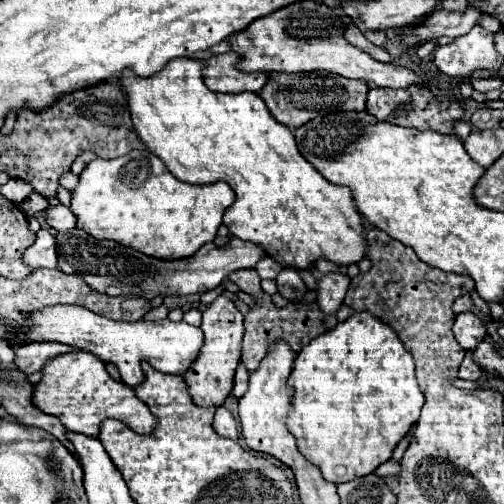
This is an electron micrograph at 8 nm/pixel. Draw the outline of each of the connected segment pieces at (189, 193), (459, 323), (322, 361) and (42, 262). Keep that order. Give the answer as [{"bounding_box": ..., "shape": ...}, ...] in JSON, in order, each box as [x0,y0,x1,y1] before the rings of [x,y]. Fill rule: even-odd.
[{"bounding_box":[71,149,235,259],"shape":[[[135,149],[119,159],[97,157],[95,161],[91,161],[79,175],[79,185],[71,193],[71,211],[77,215],[77,227],[85,229],[89,235],[97,239],[111,239],[125,247],[133,247],[145,255],[159,259],[181,259],[195,255],[201,245],[215,239],[217,229],[221,225],[221,217],[233,201],[235,191],[225,181],[209,185],[191,185],[179,181],[165,169],[159,157],[155,157],[149,151]]]},{"bounding_box":[453,311,487,349],"shape":[[[465,311],[465,313],[459,313],[455,317],[453,333],[455,333],[457,343],[463,349],[475,349],[477,343],[481,343],[485,339],[487,329],[485,329],[485,325],[481,323],[481,319],[475,313]]]},{"bounding_box":[287,313,425,483],"shape":[[[353,313],[349,319],[337,323],[335,329],[321,333],[307,343],[295,359],[289,385],[293,387],[291,411],[287,415],[287,429],[295,435],[299,451],[317,465],[327,481],[345,483],[355,477],[373,473],[381,463],[391,459],[397,443],[407,435],[411,425],[419,419],[425,397],[415,379],[415,361],[399,341],[397,333],[371,317],[371,313]]]},{"bounding_box":[23,229,57,267],"shape":[[[47,229],[37,231],[35,243],[23,253],[23,261],[33,267],[57,267],[57,249],[55,249],[55,237]]]}]

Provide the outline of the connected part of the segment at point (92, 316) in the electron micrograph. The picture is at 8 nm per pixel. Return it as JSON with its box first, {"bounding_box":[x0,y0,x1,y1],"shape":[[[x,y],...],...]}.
{"bounding_box":[25,305,203,387],"shape":[[[55,305],[35,311],[31,313],[31,323],[31,333],[25,335],[27,341],[59,341],[89,351],[105,363],[115,363],[121,371],[121,379],[131,387],[137,387],[145,379],[145,373],[141,369],[143,359],[147,359],[161,373],[183,375],[203,345],[203,331],[185,321],[111,321],[81,305]]]}

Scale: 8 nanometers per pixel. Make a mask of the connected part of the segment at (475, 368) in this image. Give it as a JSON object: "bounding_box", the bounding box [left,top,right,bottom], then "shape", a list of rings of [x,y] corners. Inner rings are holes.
{"bounding_box":[459,351,483,381],"shape":[[[467,351],[467,353],[465,353],[465,359],[463,359],[461,367],[459,367],[459,377],[461,377],[461,379],[471,379],[471,381],[475,381],[475,379],[479,379],[481,375],[483,375],[483,369],[475,363],[473,351]]]}

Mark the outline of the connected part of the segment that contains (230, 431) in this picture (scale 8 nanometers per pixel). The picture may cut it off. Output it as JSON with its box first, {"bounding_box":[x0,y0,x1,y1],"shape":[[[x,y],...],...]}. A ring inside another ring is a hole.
{"bounding_box":[213,405,239,439],"shape":[[[223,405],[217,407],[217,413],[215,413],[215,421],[213,421],[213,429],[223,435],[223,437],[229,437],[229,439],[239,439],[239,429],[237,429],[237,423],[235,423],[235,417],[229,413],[229,409],[225,409]]]}

